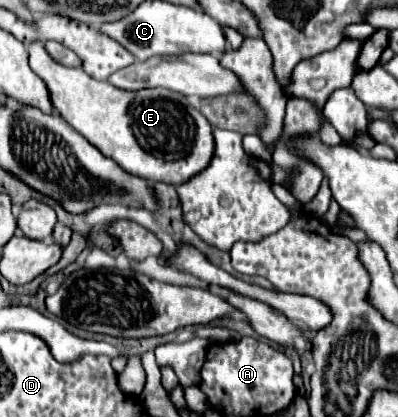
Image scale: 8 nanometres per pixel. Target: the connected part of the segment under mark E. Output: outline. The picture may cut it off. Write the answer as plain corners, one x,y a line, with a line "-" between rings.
32,41
28,53
30,67
46,83
54,109
128,173
180,185
208,167
214,155
212,127
182,93
170,89
124,91
108,81
96,81
84,69
70,69
54,61
42,41

